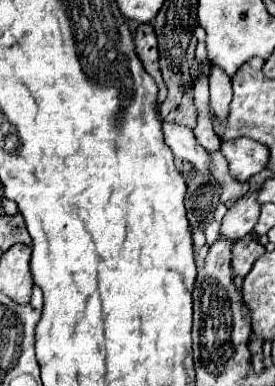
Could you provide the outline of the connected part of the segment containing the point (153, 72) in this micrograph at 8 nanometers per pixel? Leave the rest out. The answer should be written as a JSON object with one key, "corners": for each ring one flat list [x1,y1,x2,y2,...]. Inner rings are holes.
{"corners":[[140,24,134,36,134,44,136,44,136,54,144,66,144,70,156,80,158,84,158,102,164,102,166,98,166,84,162,80,162,72,160,72,160,64,158,64,158,48,156,48,156,34,154,28,150,24]]}

